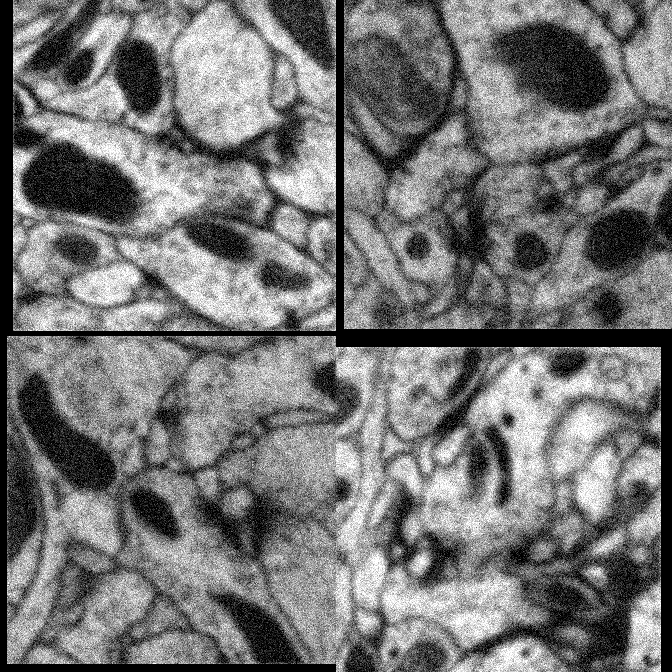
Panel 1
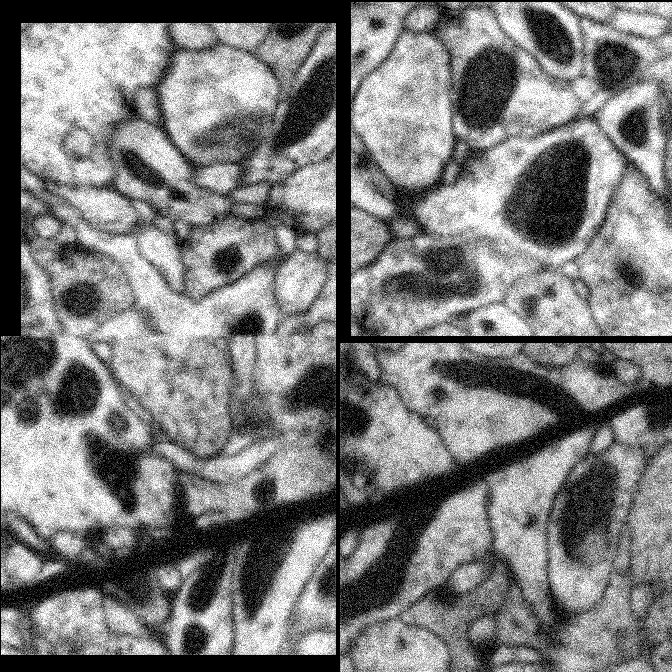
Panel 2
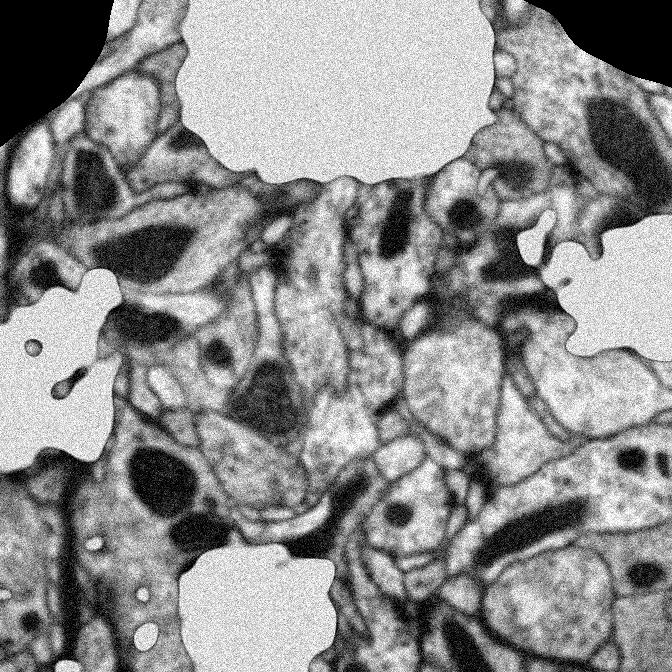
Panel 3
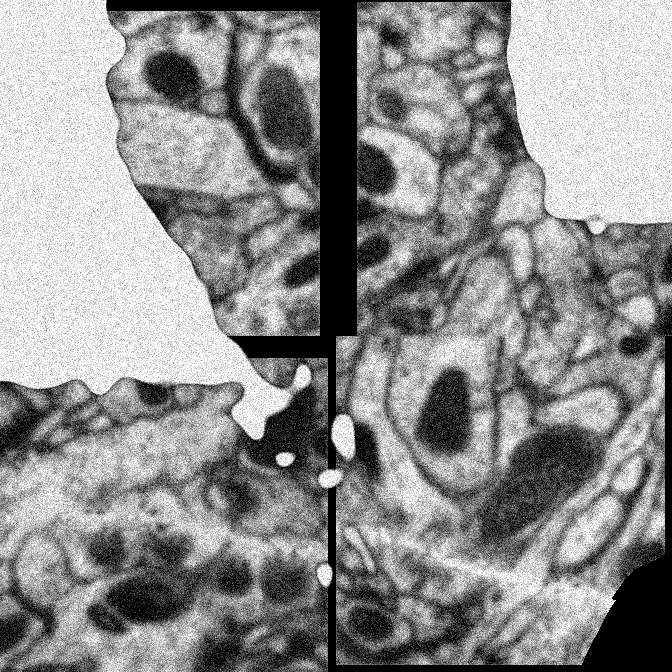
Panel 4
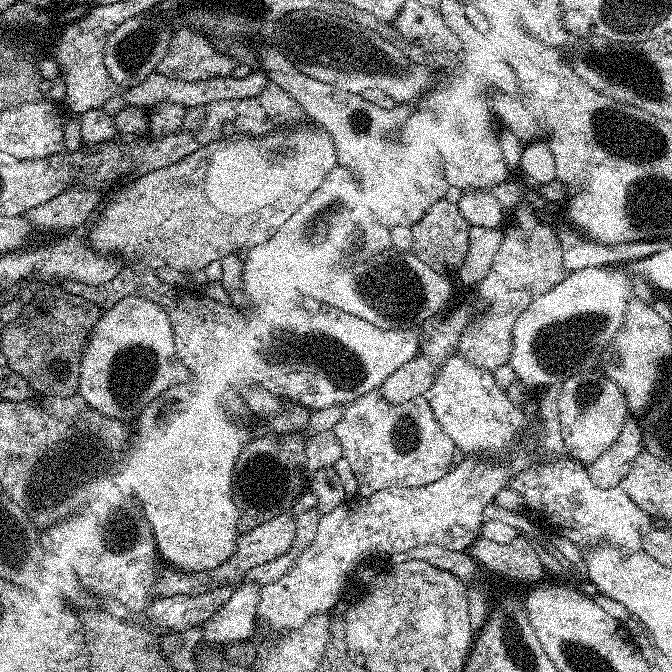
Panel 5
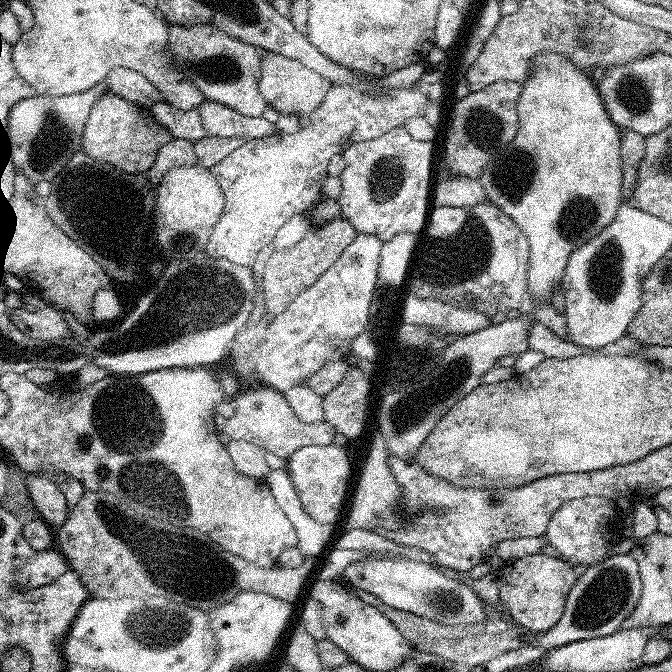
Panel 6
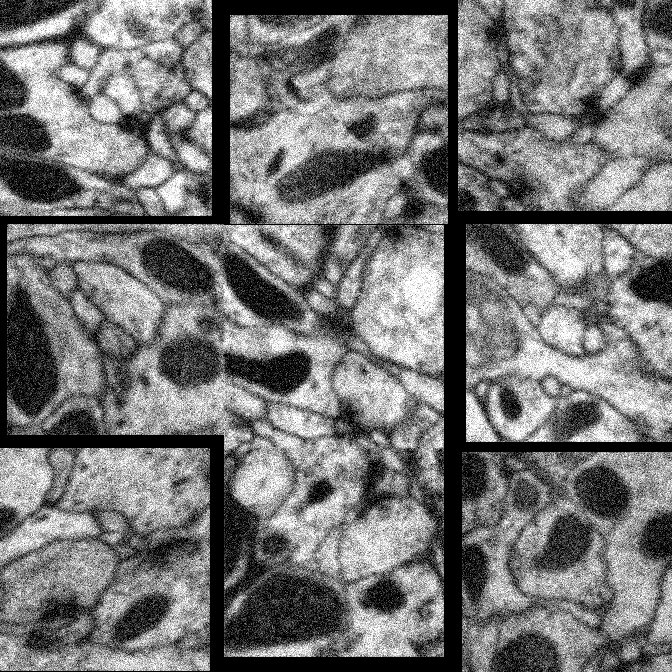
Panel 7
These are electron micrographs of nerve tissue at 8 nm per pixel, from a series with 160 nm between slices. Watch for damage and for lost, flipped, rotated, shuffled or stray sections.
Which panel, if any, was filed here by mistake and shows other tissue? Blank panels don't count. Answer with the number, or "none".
none

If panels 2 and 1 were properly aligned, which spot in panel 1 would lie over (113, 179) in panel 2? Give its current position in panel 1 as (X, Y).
(506, 147)

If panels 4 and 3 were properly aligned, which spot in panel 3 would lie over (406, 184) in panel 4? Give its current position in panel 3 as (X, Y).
(434, 200)

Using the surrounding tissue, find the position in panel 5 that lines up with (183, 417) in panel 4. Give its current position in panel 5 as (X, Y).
(411, 384)

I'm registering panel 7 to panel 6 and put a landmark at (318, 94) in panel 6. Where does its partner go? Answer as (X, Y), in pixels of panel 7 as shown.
(380, 391)

